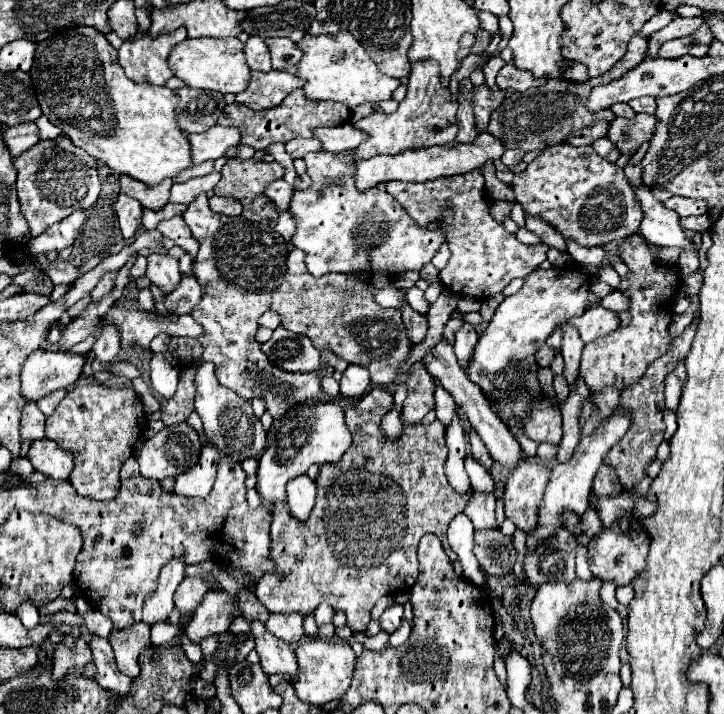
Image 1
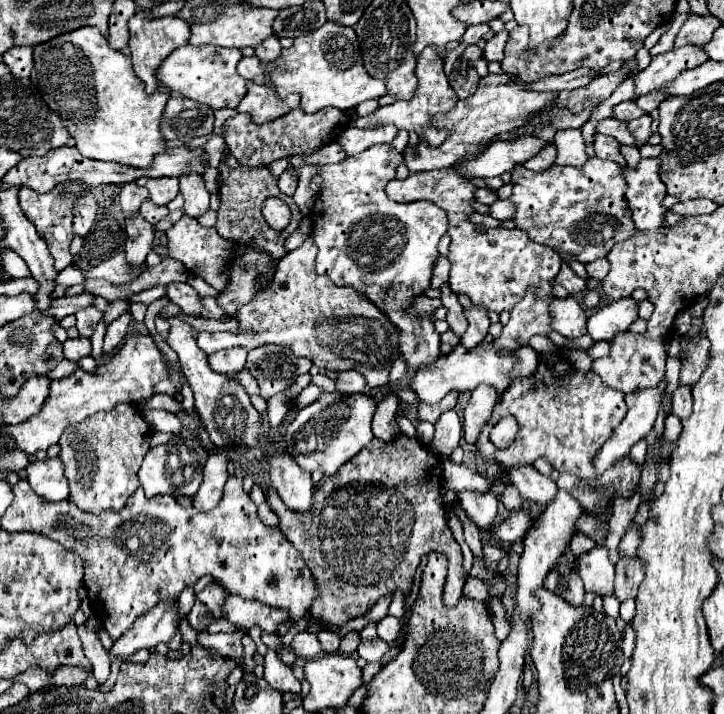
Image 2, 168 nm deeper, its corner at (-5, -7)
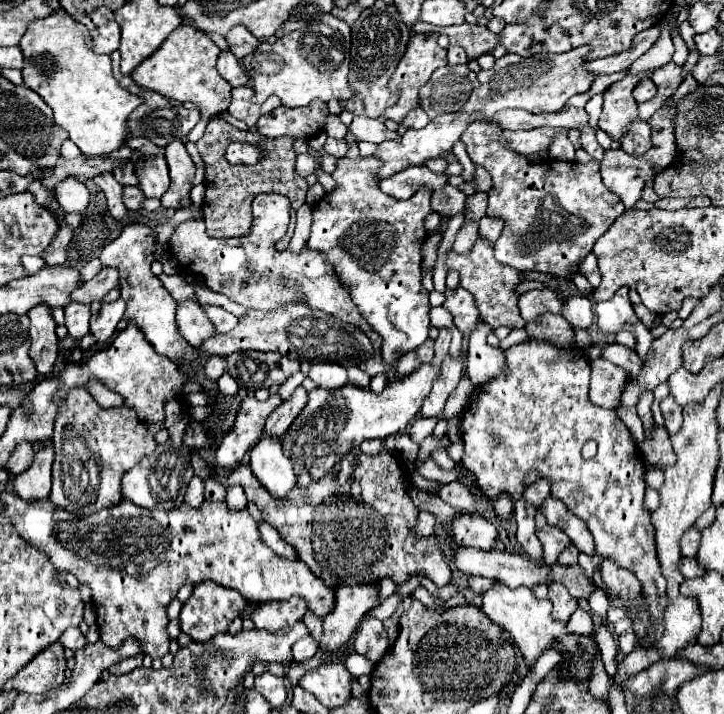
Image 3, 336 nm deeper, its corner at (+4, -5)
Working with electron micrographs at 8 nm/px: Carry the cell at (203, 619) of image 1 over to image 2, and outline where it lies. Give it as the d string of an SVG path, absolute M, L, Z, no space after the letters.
M230 595L224 603L224 617L232 621L234 625L240 625L244 629L250 629L252 625L258 625L266 633L276 633L280 623L288 623L292 617L284 609L266 607L262 603L246 601L238 595Z

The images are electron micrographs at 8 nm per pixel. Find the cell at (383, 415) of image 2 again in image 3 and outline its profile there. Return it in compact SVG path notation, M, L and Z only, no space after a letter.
M367 439L361 443L361 449L369 455L377 455L383 451L383 445L385 445L385 439Z

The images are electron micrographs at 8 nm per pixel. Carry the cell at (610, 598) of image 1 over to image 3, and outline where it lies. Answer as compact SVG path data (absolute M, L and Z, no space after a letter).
M597 589L597 591L589 597L589 607L591 607L593 613L597 613L597 615L601 615L601 617L607 615L609 601L607 601L607 597L605 597L605 593L603 593L601 589Z

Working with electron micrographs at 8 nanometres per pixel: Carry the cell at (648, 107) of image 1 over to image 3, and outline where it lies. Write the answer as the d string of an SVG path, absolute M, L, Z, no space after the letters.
M643 79L641 85L637 85L635 91L633 91L633 97L635 97L637 103L649 101L649 99L653 99L655 95L657 95L657 85L655 85L651 79Z

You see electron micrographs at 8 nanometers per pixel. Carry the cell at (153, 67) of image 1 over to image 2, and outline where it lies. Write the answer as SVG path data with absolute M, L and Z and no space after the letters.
M136 11L136 15L128 21L130 27L130 49L132 49L132 65L134 73L140 77L140 81L146 85L146 93L154 93L158 87L158 81L154 77L158 65L178 47L186 45L190 39L190 25L182 21L180 17L158 17L148 19L148 11Z

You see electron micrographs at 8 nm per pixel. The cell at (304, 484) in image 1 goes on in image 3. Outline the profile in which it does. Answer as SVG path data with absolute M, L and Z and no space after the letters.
M265 435L251 449L251 471L259 479L259 483L277 499L287 497L289 491L297 483L297 475L289 457L281 451L281 441L277 437Z

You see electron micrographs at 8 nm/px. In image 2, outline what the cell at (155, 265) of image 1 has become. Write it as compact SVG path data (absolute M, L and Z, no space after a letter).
M170 283L166 287L166 297L176 303L188 317L200 317L202 299L188 283Z

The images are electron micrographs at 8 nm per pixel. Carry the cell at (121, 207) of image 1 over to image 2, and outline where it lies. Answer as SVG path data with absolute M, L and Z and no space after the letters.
M126 183L122 185L122 191L120 191L120 205L124 209L124 213L138 213L138 207L142 205L142 201L148 197L148 191L146 187L140 187L136 183Z

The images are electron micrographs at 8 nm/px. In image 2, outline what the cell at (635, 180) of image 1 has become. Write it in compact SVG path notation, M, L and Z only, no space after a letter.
M620 145L620 153L624 155L624 159L626 159L626 163L628 163L630 167L636 167L636 165L638 165L638 161L640 161L640 151L638 151L636 147Z

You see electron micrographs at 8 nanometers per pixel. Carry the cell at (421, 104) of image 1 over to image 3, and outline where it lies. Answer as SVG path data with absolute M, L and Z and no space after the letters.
M417 33L417 35L413 35L401 63L397 65L397 71L393 73L393 79L389 81L391 89L399 91L399 101L389 111L383 113L383 119L391 119L395 123L401 123L407 117L409 111L421 107L419 89L421 89L421 85L425 85L425 81L429 81L433 71L441 65L447 65L447 51L437 45L437 35L435 33Z

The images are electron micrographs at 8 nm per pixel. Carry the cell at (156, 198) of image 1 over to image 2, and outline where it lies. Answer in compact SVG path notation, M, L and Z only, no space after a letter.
M140 177L136 181L138 185L144 185L150 191L150 199L156 205L168 205L176 195L178 195L178 179L176 177Z

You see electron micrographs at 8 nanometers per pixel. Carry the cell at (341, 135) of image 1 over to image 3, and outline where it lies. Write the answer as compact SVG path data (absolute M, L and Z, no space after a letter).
M353 117L353 123L349 131L355 135L355 141L369 141L369 143L383 143L387 139L399 139L399 133L389 131L383 123L383 119L371 119L371 117Z

